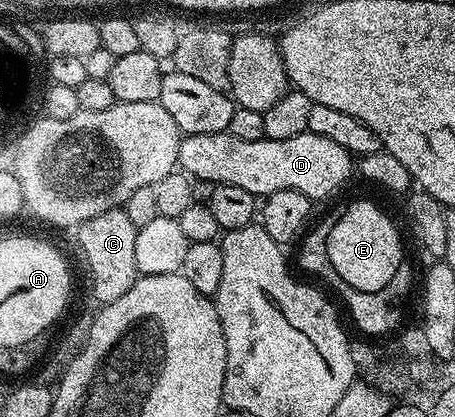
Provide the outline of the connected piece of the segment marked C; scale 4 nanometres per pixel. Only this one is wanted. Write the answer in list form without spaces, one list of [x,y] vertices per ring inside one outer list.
[[[126,209],[110,210],[93,220],[81,223],[77,228],[79,246],[83,249],[83,258],[91,269],[91,282],[95,285],[95,298],[99,304],[121,300],[129,288],[141,276],[135,258],[137,232],[139,227],[129,220]]]

